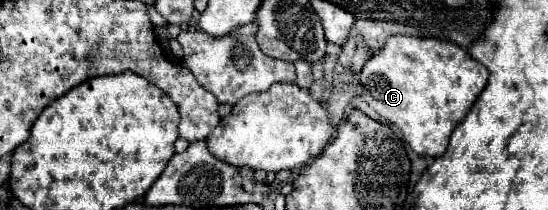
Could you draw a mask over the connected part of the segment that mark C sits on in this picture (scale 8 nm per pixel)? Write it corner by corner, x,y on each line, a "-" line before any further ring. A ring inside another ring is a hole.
394,34
388,38
386,46
378,50
362,70
362,96
368,102
368,106
384,120
398,126
404,134
404,140
412,146
412,150
420,156
442,156
452,130
456,124
466,116
466,112
472,108
474,100
480,96
488,80
488,70
484,64
470,58
470,54
452,44
442,42
436,38
414,38
414,36
400,36

